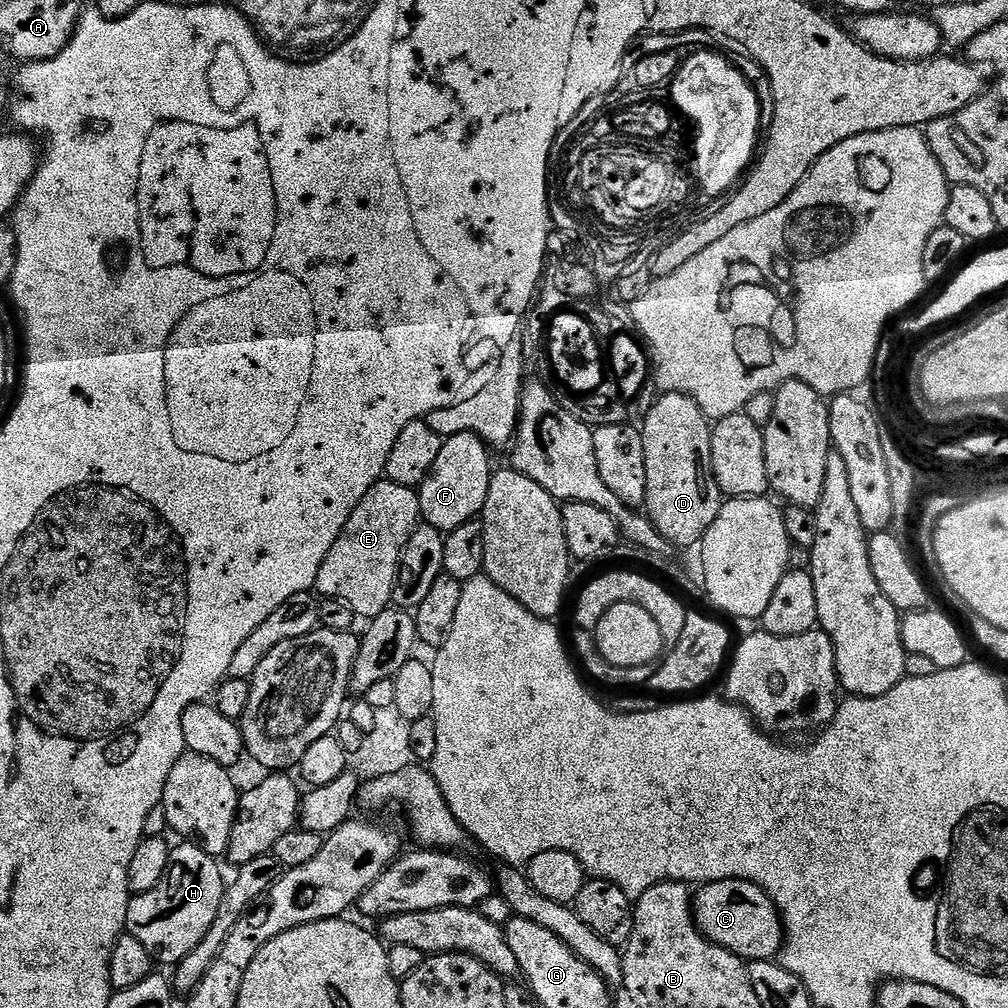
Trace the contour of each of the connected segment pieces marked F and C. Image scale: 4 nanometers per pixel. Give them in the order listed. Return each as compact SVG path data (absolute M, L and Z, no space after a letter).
M472 432L454 434L445 439L442 450L438 450L438 459L435 460L430 474L418 489L423 523L447 534L466 521L477 519L483 513L494 471L494 465L488 455L488 445Z
M719 880L703 885L695 893L692 914L703 936L745 962L775 961L784 947L784 923L780 920L780 912L772 899L754 882Z

